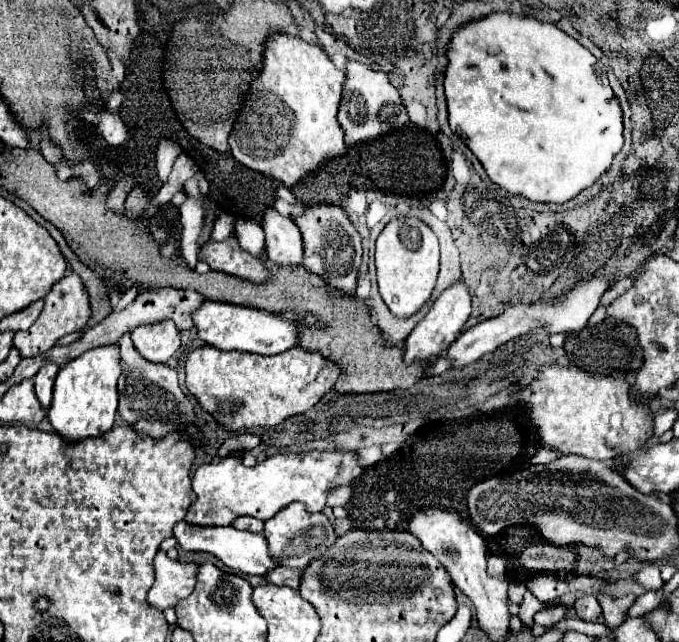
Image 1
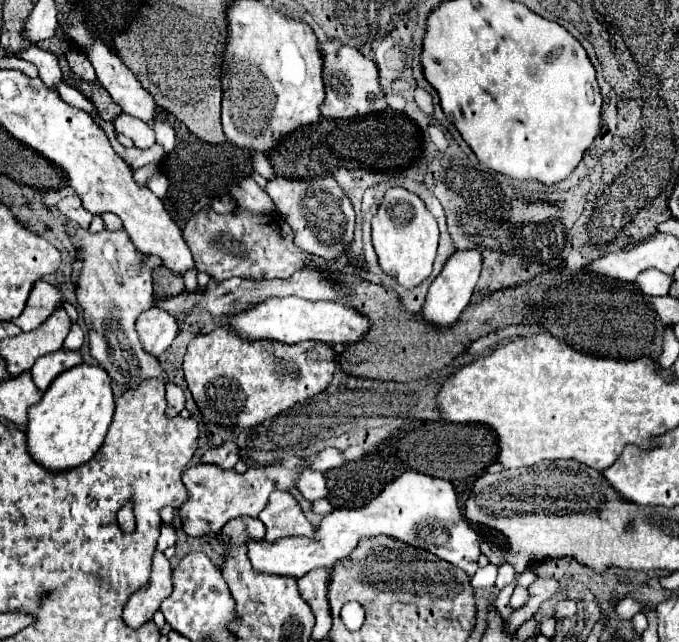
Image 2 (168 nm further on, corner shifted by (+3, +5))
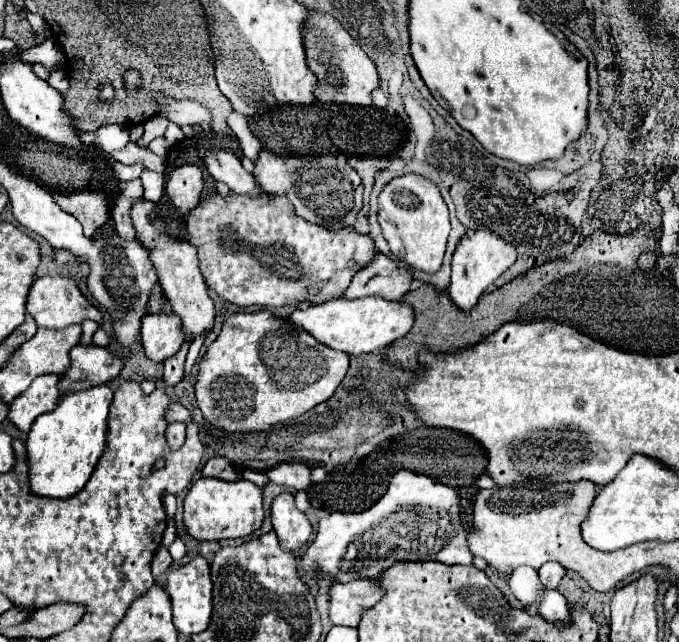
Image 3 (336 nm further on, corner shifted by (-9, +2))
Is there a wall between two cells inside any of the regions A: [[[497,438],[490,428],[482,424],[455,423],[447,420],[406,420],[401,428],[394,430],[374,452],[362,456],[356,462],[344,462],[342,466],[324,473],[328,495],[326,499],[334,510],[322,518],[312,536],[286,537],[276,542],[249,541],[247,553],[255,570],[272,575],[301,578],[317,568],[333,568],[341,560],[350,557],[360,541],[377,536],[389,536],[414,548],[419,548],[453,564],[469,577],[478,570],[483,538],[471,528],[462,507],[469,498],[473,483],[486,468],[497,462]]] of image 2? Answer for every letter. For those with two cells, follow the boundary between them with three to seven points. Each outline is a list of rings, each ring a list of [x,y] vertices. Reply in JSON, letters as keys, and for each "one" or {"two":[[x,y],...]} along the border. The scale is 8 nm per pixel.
{"A":{"two":[[462,506],[447,479],[408,469],[391,478],[374,498],[361,507],[335,509]]}}

